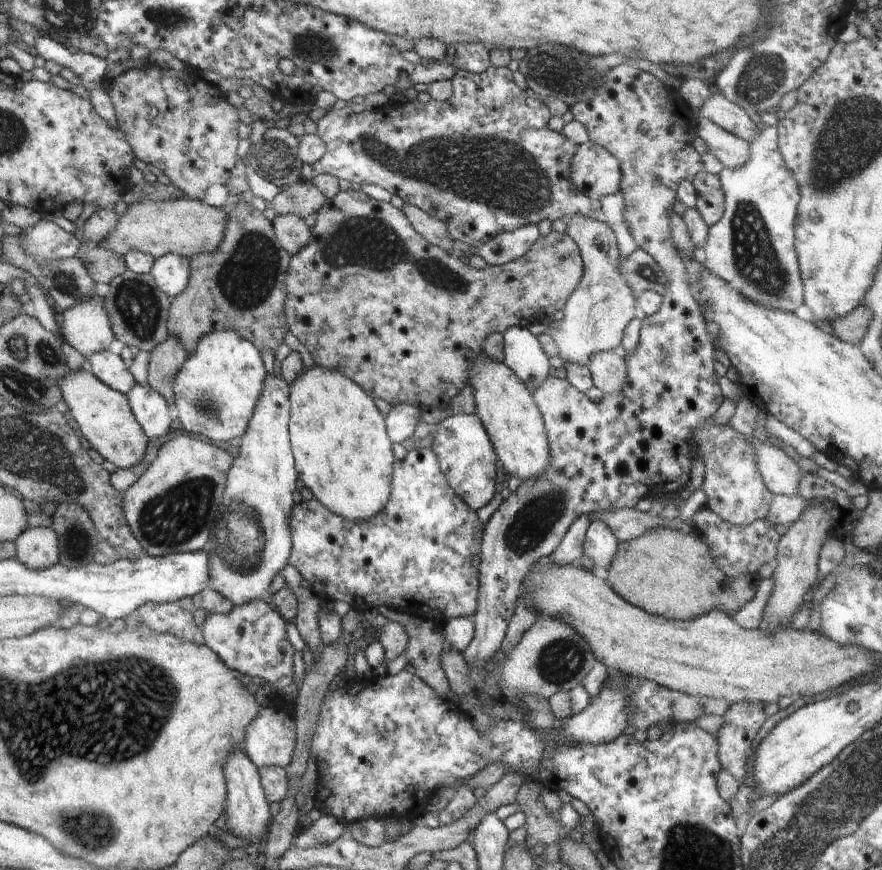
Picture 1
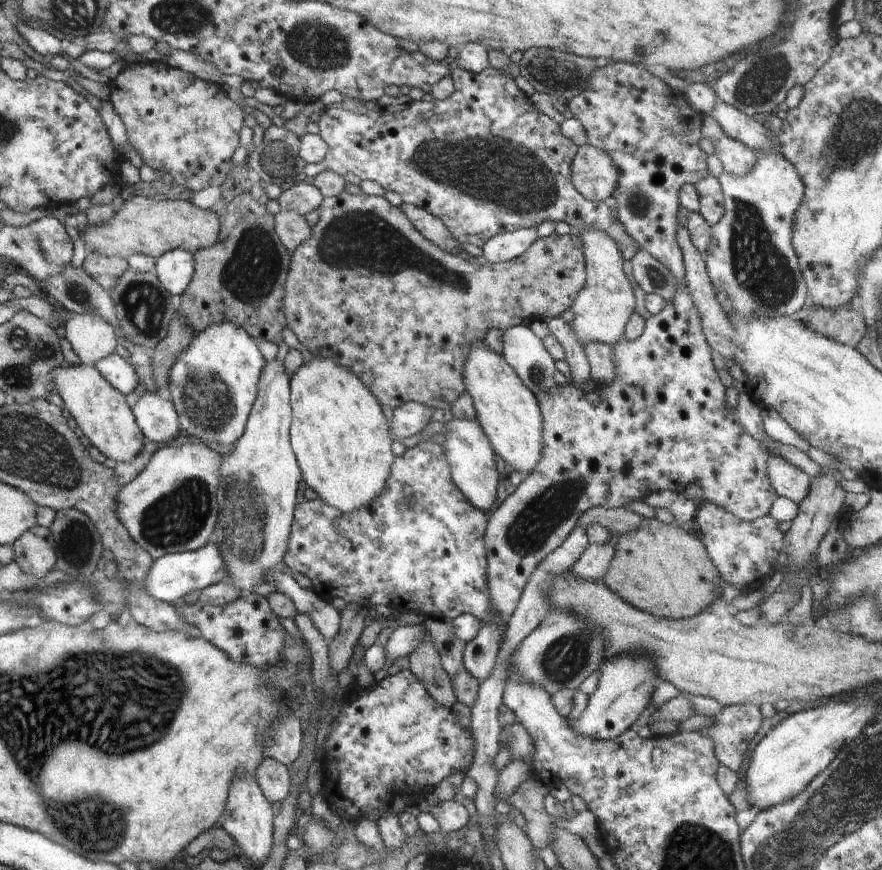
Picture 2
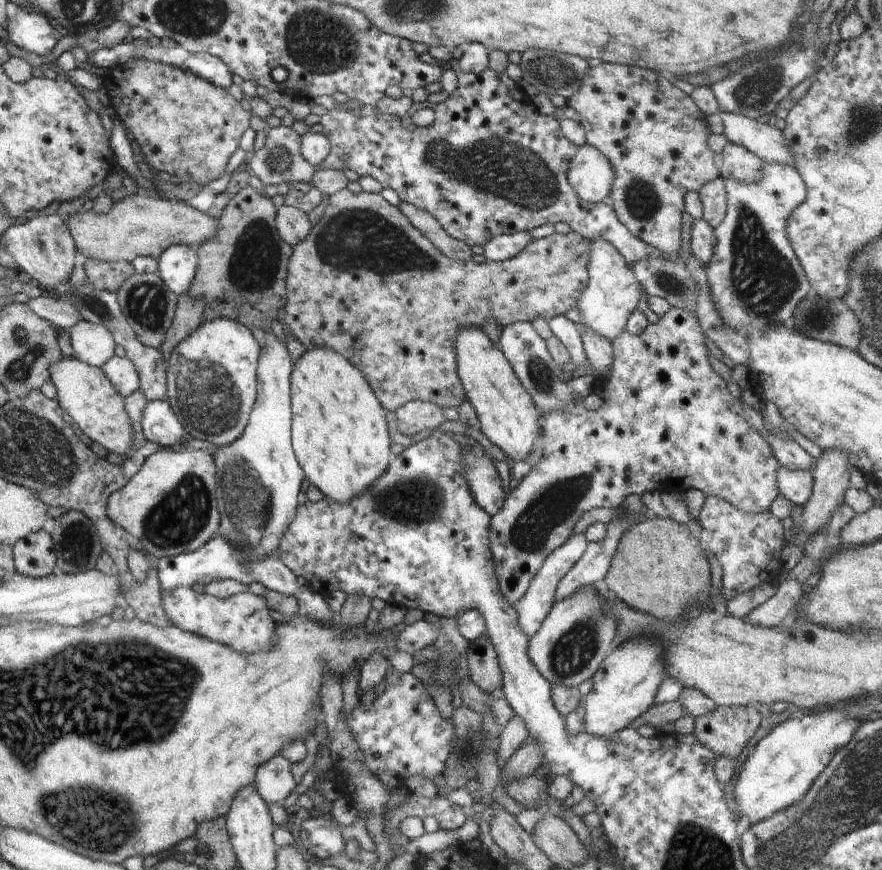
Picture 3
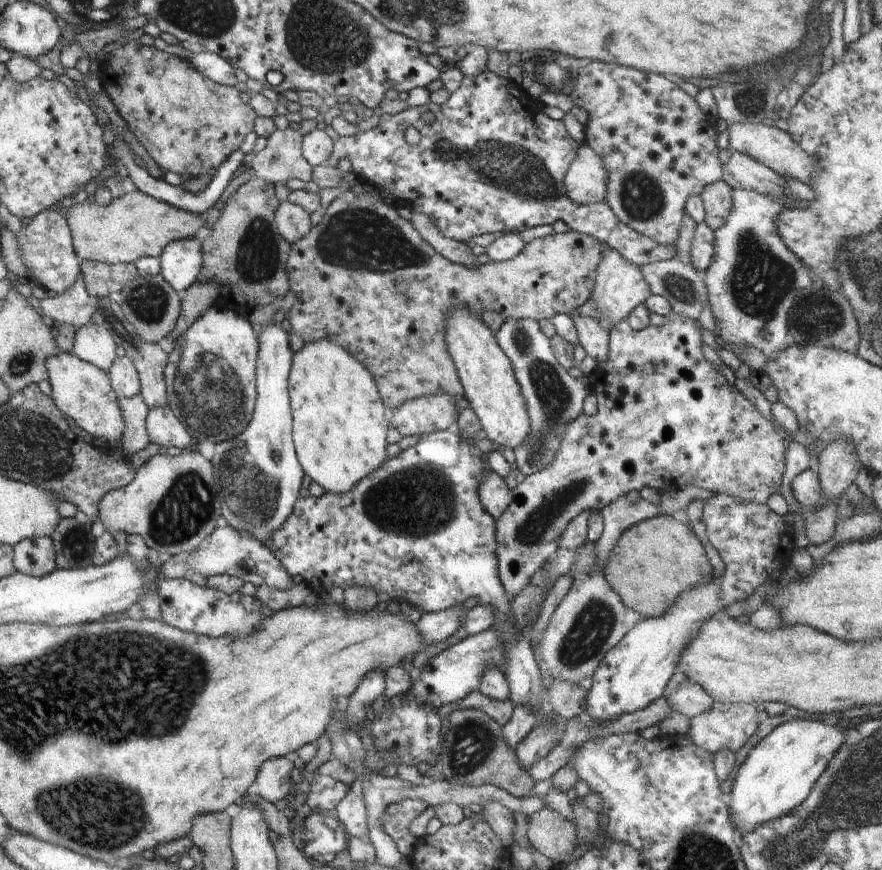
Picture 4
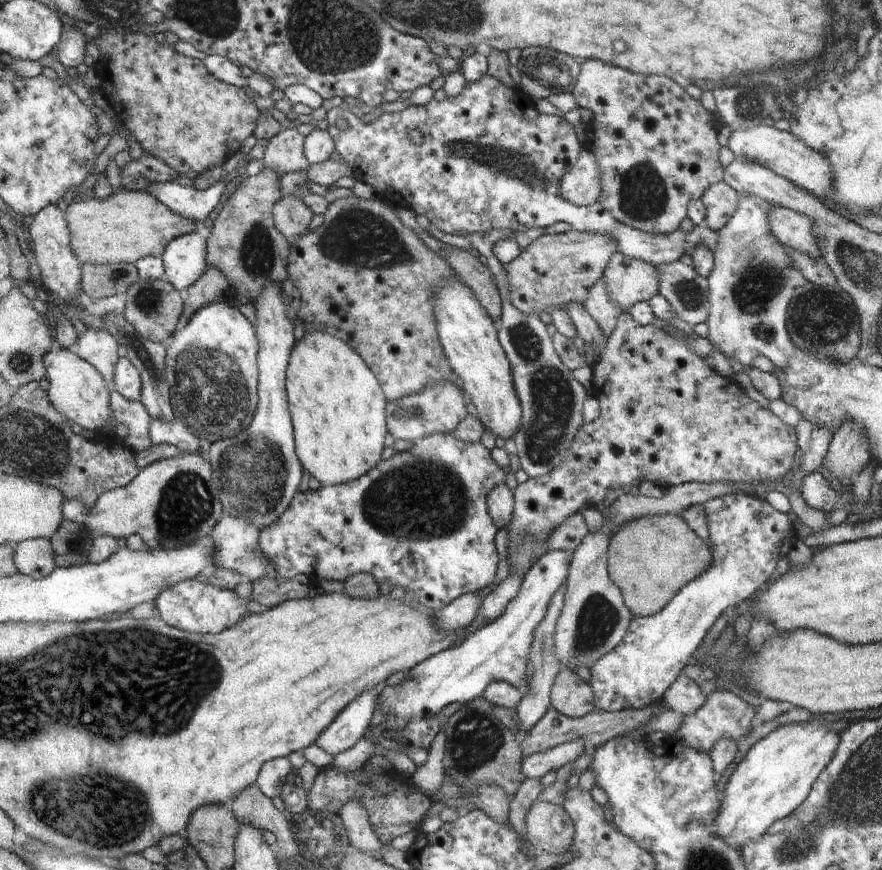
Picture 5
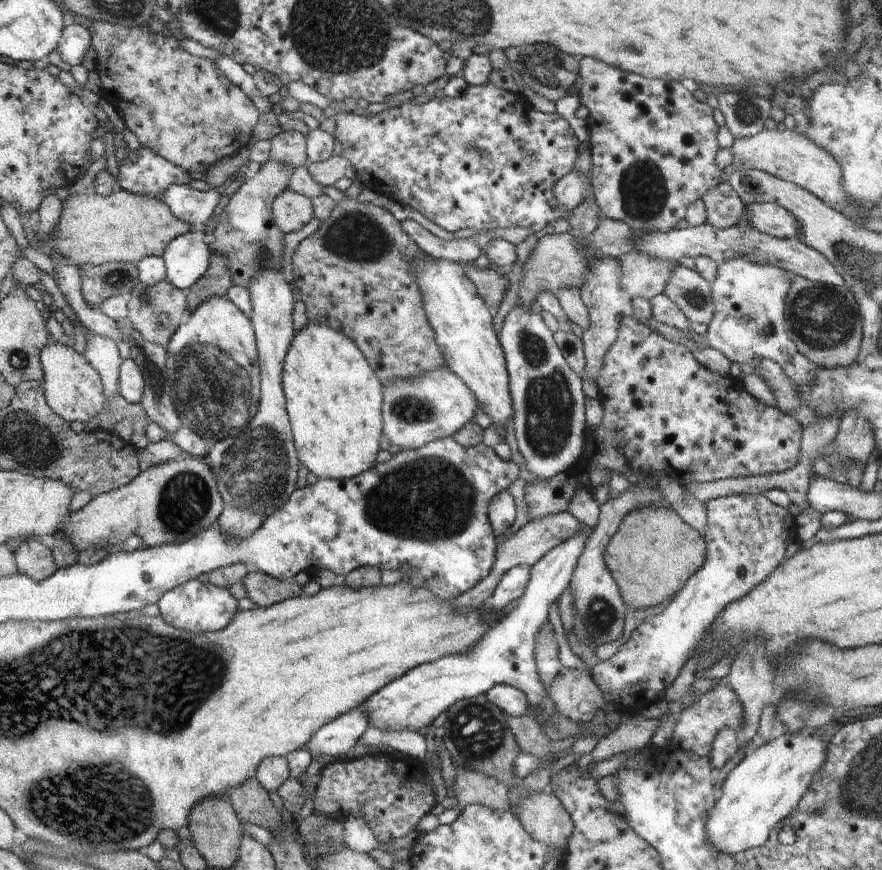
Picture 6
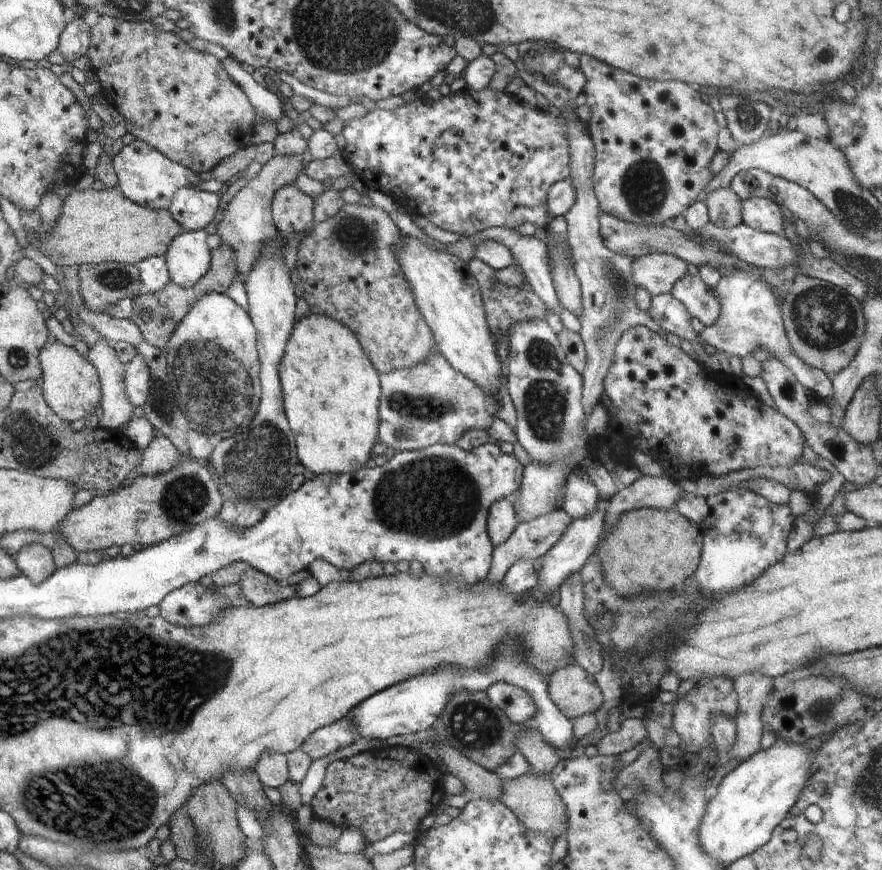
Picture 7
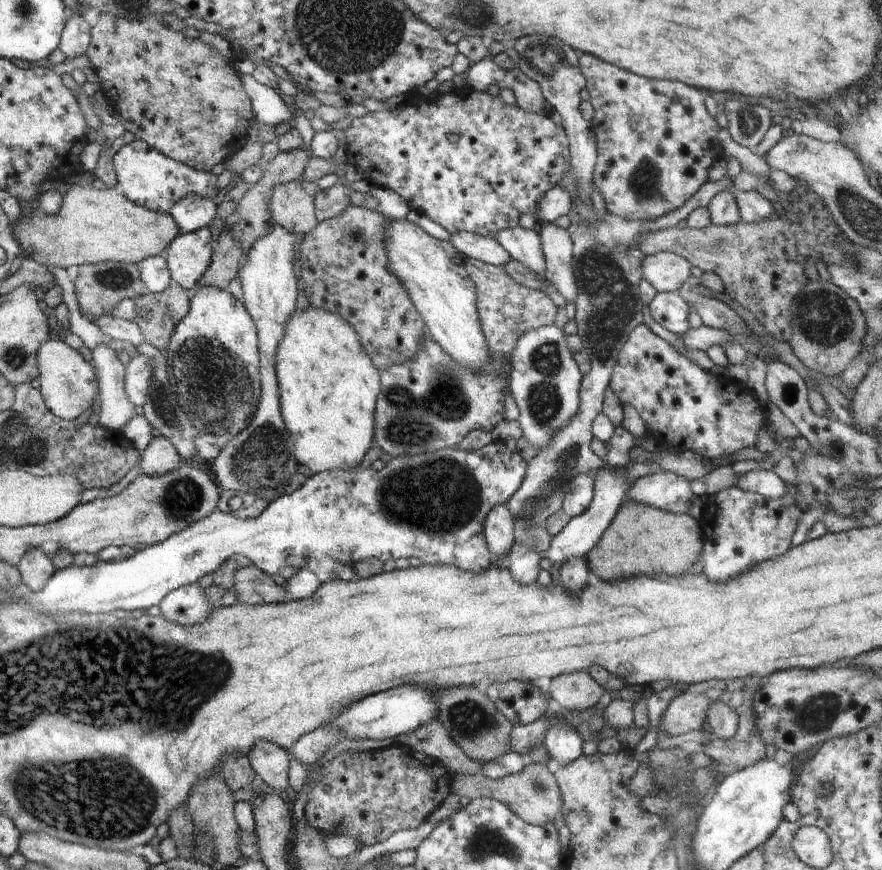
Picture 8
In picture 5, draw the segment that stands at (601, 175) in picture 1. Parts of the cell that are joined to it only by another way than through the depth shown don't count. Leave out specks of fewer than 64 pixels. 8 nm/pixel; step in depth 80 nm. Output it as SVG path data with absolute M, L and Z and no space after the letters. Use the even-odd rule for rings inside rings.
M582 148L577 161L560 179L563 198L577 207L594 204L600 194L600 173L594 155Z

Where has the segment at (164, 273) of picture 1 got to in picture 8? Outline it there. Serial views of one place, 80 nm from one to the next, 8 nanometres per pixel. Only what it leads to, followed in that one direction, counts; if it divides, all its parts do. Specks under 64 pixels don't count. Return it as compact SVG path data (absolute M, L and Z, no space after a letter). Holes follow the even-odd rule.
M208 227L193 233L180 233L164 252L172 280L186 290L196 289L198 280L210 266L210 256L212 248Z

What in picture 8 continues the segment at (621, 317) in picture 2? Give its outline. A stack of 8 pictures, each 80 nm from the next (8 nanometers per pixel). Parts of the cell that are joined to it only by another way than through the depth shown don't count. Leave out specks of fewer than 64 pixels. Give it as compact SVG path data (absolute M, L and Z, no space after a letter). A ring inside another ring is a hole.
M660 251L646 255L641 275L652 283L657 292L678 292L691 278L688 260L673 252Z

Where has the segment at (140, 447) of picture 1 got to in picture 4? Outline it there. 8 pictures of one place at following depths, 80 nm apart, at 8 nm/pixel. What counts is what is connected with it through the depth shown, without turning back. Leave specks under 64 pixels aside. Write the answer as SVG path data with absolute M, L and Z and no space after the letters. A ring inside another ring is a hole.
M64 351L56 353L56 356L52 355L52 360L48 360L47 371L52 372L52 376L47 378L52 388L50 397L60 412L74 420L89 435L97 436L103 445L119 450L125 424L107 372L76 355L64 354Z

